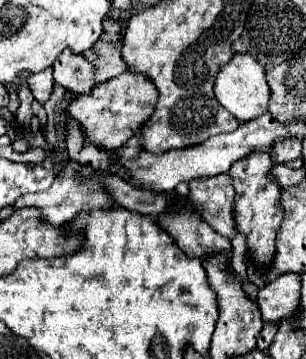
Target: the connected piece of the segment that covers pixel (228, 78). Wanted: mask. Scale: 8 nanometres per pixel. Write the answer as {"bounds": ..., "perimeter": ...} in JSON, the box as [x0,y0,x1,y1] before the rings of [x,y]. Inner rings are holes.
{"bounds":[213,54,269,122],"perimeter":[[[233,54],[233,58],[219,68],[213,92],[217,102],[221,102],[221,106],[227,108],[239,122],[249,122],[267,112],[269,86],[265,80],[265,70],[255,62],[255,58],[251,58],[251,54]]]}

